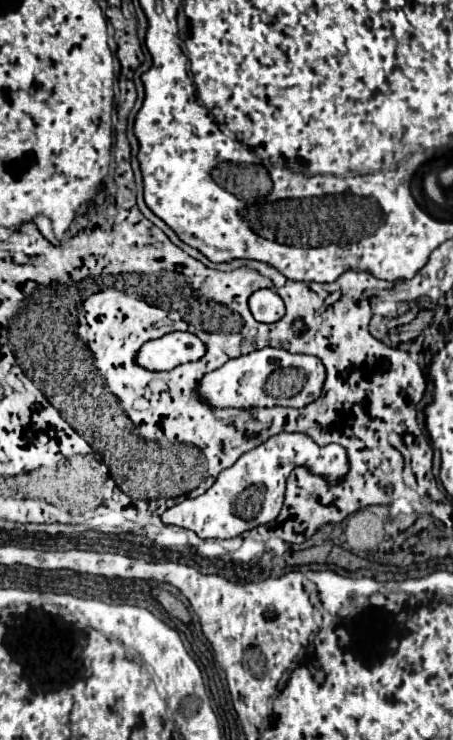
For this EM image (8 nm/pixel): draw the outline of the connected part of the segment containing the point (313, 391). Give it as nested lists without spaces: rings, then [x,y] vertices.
[[[265,347],[229,359],[223,367],[207,373],[199,385],[199,393],[213,407],[305,407],[321,397],[325,377],[327,371],[319,357],[289,353],[281,347]]]

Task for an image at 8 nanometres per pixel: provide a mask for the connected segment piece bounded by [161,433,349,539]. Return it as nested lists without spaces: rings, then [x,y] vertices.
[[[279,433],[269,437],[259,447],[243,453],[237,463],[219,473],[217,481],[209,491],[195,499],[185,499],[183,503],[167,509],[163,521],[195,531],[203,539],[231,539],[237,537],[261,523],[271,523],[281,511],[285,481],[295,467],[307,467],[311,473],[321,475],[329,485],[343,483],[343,477],[349,473],[349,457],[345,447],[329,443],[319,447],[305,433]]]

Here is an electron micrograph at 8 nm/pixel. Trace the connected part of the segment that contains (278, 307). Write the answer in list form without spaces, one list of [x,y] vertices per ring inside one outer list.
[[[259,289],[249,299],[253,317],[261,323],[275,323],[285,315],[285,303],[273,289]]]

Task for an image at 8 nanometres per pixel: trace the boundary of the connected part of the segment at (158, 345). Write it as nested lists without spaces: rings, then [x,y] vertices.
[[[167,333],[147,341],[137,355],[137,363],[149,371],[169,371],[177,365],[199,361],[205,355],[205,343],[193,333]]]

